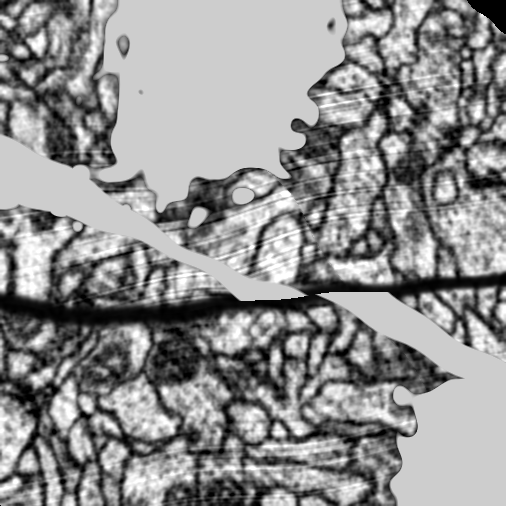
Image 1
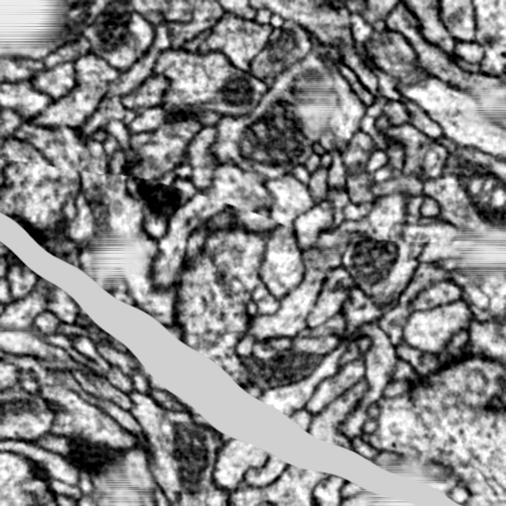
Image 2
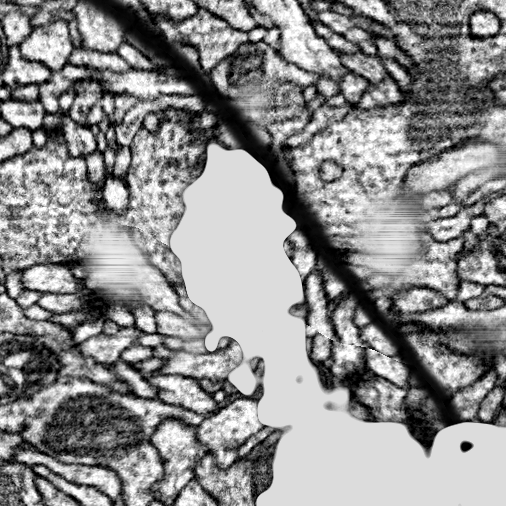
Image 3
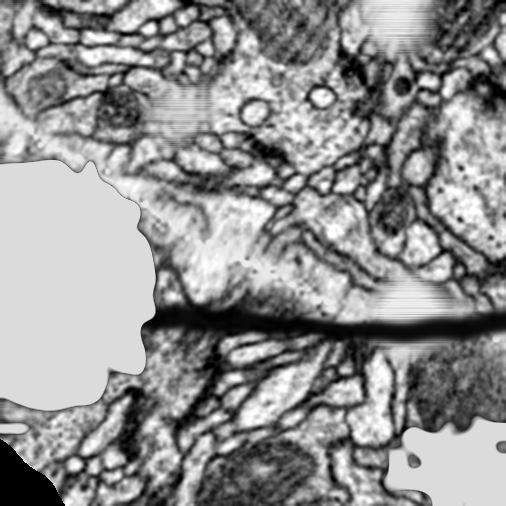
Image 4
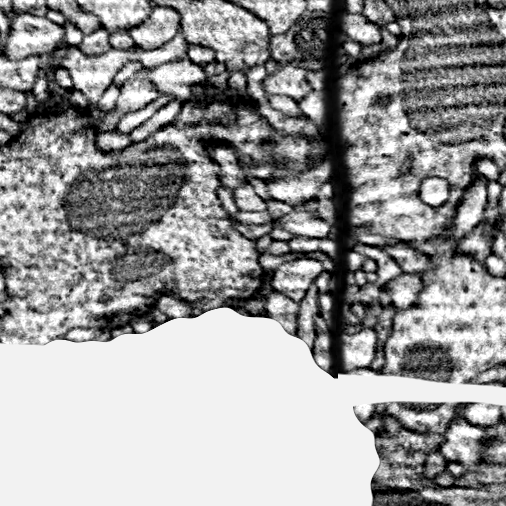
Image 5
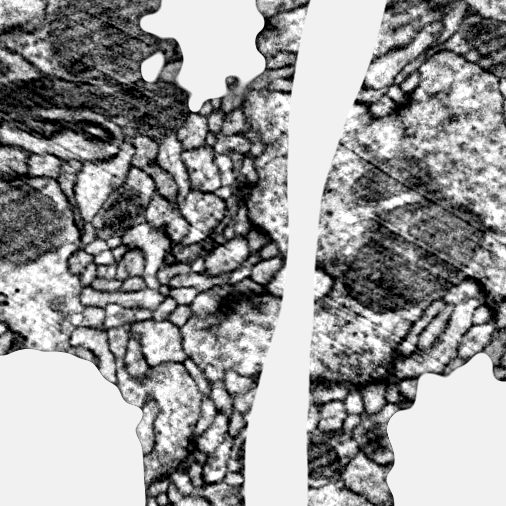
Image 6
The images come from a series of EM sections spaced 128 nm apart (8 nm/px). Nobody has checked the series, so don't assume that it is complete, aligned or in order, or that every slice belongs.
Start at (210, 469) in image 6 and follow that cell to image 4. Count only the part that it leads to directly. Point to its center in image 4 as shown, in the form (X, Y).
(167, 94)

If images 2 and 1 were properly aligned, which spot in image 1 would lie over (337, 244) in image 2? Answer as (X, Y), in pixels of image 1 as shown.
(223, 239)

